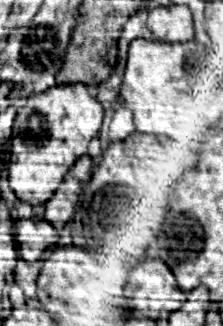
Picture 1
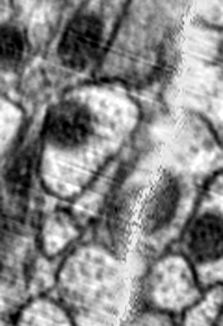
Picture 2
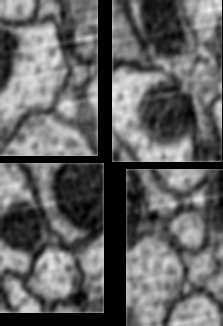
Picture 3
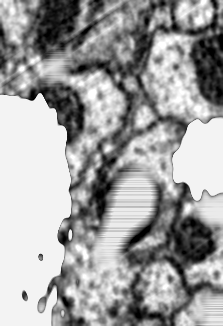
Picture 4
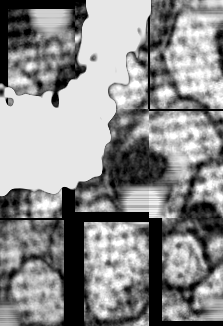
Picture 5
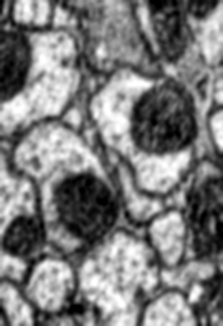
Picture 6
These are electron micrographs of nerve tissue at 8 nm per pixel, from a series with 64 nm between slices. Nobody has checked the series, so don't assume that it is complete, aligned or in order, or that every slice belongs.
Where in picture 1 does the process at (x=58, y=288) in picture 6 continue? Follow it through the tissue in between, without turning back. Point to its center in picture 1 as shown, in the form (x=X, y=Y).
(x=153, y=293)

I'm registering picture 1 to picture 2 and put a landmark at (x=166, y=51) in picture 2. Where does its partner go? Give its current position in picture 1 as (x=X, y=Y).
(x=122, y=48)

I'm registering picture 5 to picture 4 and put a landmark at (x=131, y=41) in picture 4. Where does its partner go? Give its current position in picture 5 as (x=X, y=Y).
(x=156, y=17)

